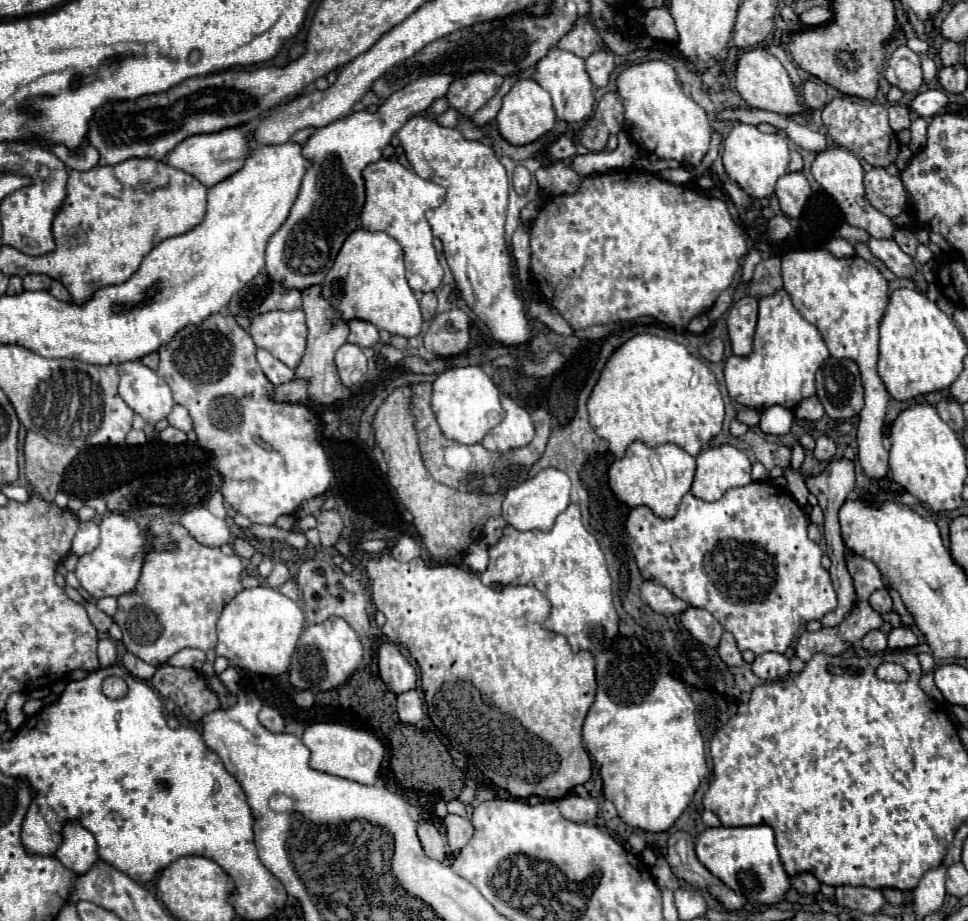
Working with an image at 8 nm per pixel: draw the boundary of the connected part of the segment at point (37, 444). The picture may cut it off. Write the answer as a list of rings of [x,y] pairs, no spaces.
[[[28,432],[24,444],[26,456],[26,480],[30,494],[52,502],[60,484],[66,466],[76,458],[78,448],[52,444],[44,436]]]

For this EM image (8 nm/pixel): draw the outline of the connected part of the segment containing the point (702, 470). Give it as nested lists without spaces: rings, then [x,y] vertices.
[[[730,444],[706,448],[696,456],[696,476],[690,492],[706,502],[720,500],[730,488],[752,482],[750,460]]]

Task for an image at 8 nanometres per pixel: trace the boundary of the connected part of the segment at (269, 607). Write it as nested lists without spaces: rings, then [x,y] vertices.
[[[262,584],[252,590],[242,590],[218,618],[218,646],[216,654],[230,660],[230,664],[266,676],[284,674],[294,654],[296,642],[304,630],[304,614],[300,606]]]

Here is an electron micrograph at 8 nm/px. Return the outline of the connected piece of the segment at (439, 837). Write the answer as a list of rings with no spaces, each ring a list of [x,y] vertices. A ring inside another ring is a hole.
[[[418,822],[418,838],[422,842],[424,852],[434,858],[434,860],[444,860],[446,858],[446,836],[434,826],[432,822]]]

